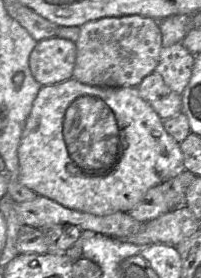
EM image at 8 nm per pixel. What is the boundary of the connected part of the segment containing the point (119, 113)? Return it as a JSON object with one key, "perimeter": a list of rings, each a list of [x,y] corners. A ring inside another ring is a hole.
{"perimeter":[[[73,78],[57,84],[41,87],[34,100],[31,112],[22,132],[18,147],[18,160],[19,171],[16,180],[21,185],[31,189],[37,195],[41,195],[61,204],[65,208],[98,216],[105,216],[116,212],[128,213],[143,199],[149,189],[161,184],[178,171],[184,170],[180,143],[166,132],[163,126],[163,120],[151,105],[140,97],[137,87],[96,87],[83,84]]]}

